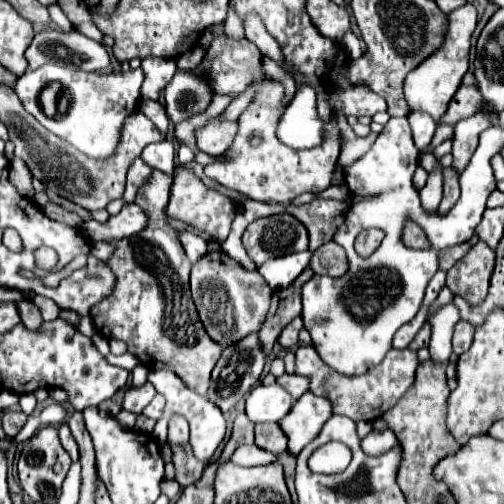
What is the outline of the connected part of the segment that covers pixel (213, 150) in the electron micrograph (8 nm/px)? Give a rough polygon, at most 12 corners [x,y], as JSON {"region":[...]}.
{"region":[[211,120],[197,130],[197,146],[221,155],[237,134],[235,122]]}

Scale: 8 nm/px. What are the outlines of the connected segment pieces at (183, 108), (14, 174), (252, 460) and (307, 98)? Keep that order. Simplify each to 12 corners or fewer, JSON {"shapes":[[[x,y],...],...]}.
{"shapes":[[[177,70],[165,88],[175,124],[203,112],[213,98],[207,82]],[[23,160],[11,162],[9,182],[23,198],[33,198],[31,172]],[[252,444],[229,460],[244,467],[273,463],[277,456]],[[299,88],[277,136],[295,150],[323,142],[315,90]]]}

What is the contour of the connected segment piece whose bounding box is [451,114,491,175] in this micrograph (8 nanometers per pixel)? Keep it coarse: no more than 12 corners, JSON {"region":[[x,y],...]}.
{"region":[[485,114],[455,124],[453,168],[460,175],[479,134],[489,128]]}

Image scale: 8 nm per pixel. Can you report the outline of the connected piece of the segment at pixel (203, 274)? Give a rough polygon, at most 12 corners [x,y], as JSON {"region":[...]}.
{"region":[[225,252],[193,264],[207,334],[227,346],[263,326],[273,292]]}

